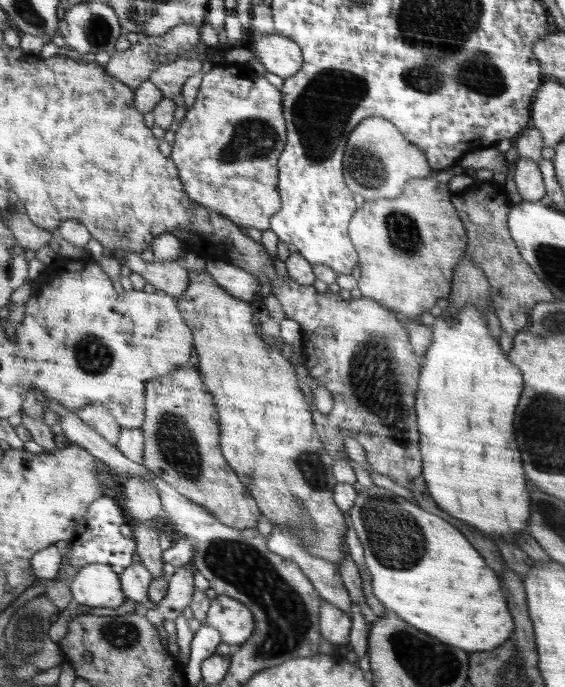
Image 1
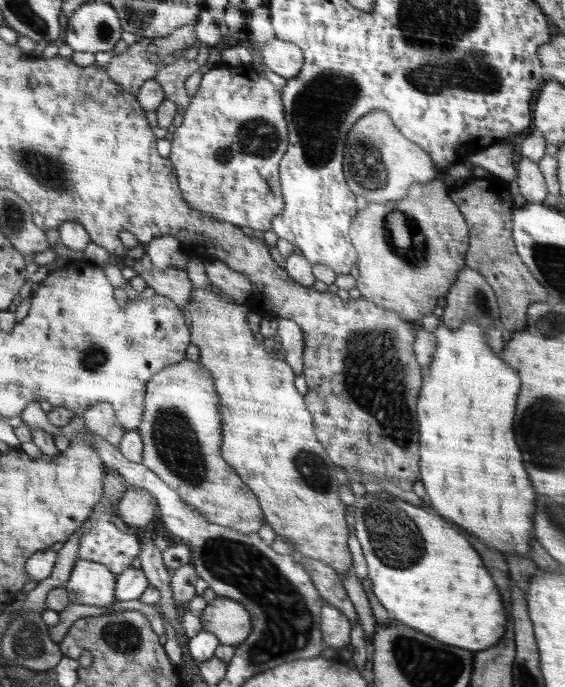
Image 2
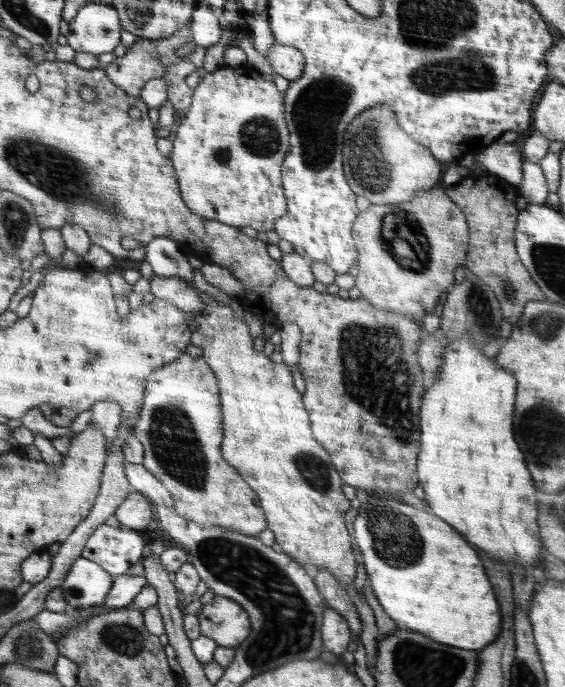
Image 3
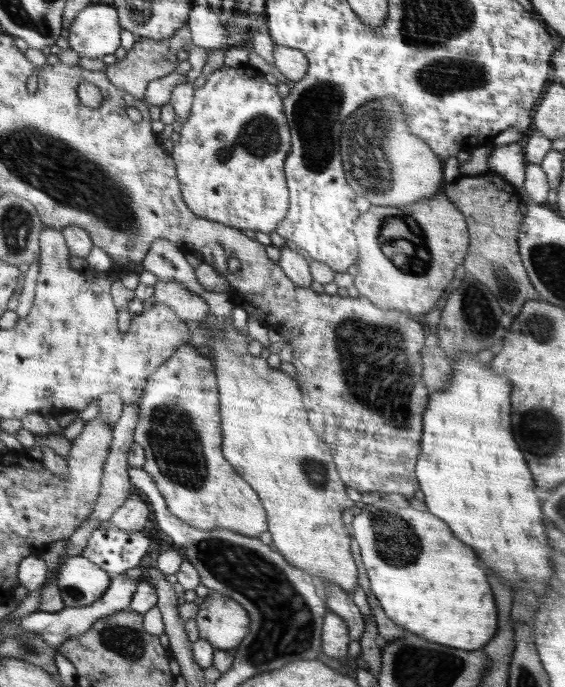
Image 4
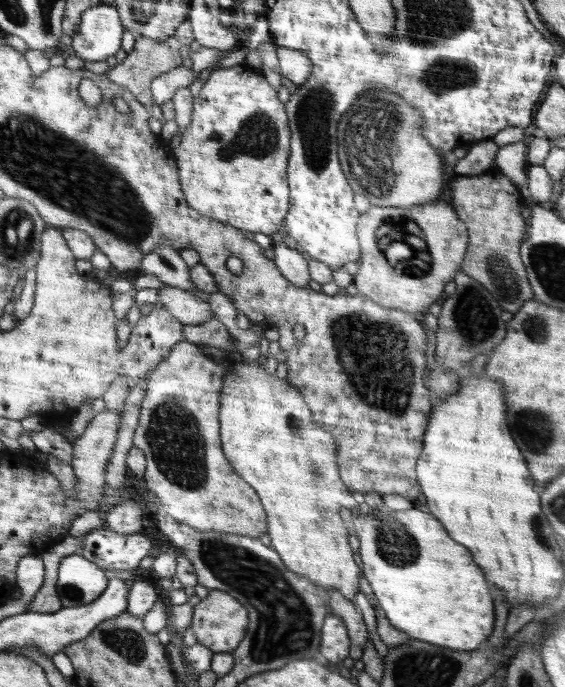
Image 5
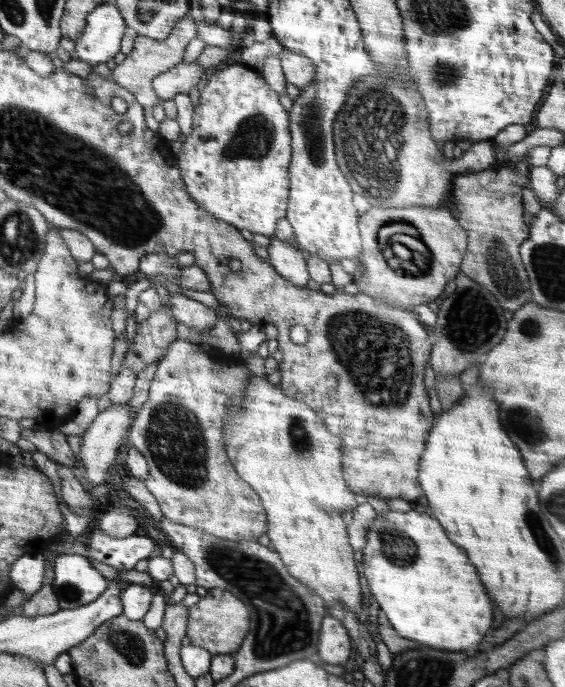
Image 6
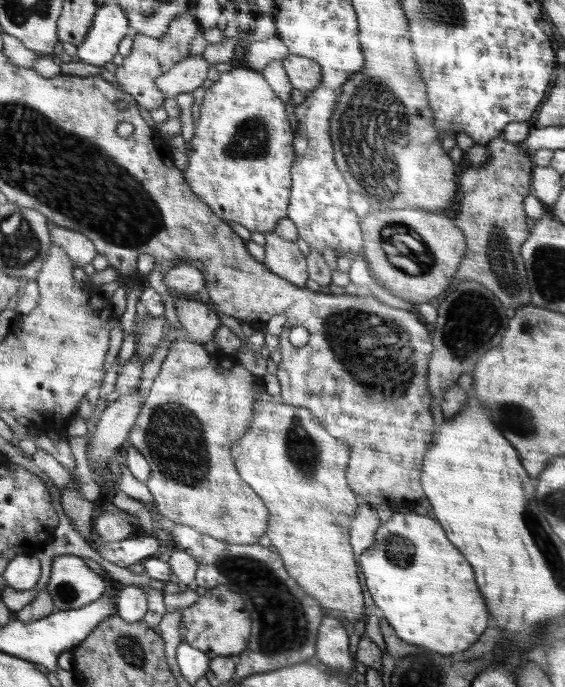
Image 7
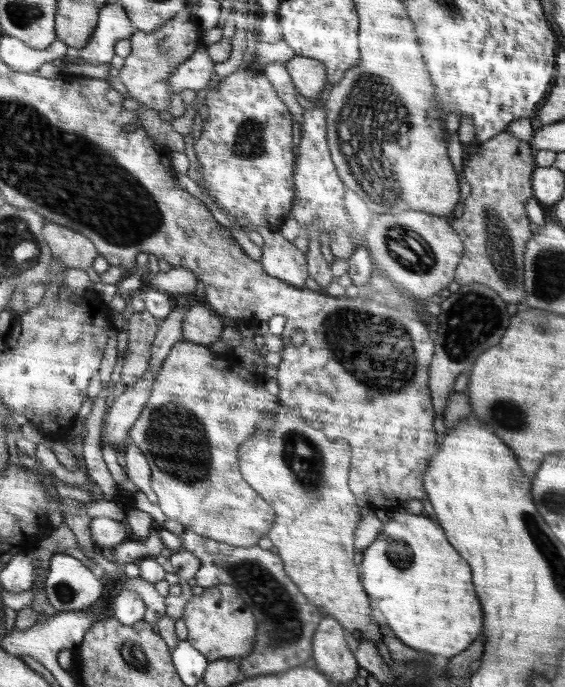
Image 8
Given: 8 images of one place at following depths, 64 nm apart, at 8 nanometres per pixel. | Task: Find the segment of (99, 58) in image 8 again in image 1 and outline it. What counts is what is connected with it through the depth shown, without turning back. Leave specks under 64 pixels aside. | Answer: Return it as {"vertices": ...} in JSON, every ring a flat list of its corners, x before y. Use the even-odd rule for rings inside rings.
{"vertices":[[84,1,66,10,57,30,69,49,80,54,112,54,123,32,115,10,109,4]]}

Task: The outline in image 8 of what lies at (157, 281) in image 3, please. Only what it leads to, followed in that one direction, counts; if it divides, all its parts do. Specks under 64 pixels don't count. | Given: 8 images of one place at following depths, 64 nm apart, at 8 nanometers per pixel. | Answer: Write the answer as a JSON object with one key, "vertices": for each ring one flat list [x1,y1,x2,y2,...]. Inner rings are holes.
{"vertices":[[193,304,187,308,183,316,181,328,182,339,196,344,210,346,221,340,222,329,226,325,224,318,219,316,212,308]]}

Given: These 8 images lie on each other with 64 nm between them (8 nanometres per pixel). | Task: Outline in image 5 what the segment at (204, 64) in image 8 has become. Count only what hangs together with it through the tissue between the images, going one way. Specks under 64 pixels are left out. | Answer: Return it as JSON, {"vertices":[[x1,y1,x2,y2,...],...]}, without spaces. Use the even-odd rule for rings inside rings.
{"vertices":[[177,66,170,72,153,78,151,91,154,104,170,101,179,88,190,86,197,79,191,67]]}

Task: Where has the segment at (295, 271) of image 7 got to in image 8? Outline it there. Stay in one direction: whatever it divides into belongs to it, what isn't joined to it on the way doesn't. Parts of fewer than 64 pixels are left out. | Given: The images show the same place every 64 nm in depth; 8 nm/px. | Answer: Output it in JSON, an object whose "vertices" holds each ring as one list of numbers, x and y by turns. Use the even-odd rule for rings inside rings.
{"vertices":[[244,216,237,219,239,224,247,231,258,232,263,236,264,245,261,248,264,272,295,286,304,288,309,272,306,256,292,241,282,237,280,232,274,232,266,226,253,225]]}

